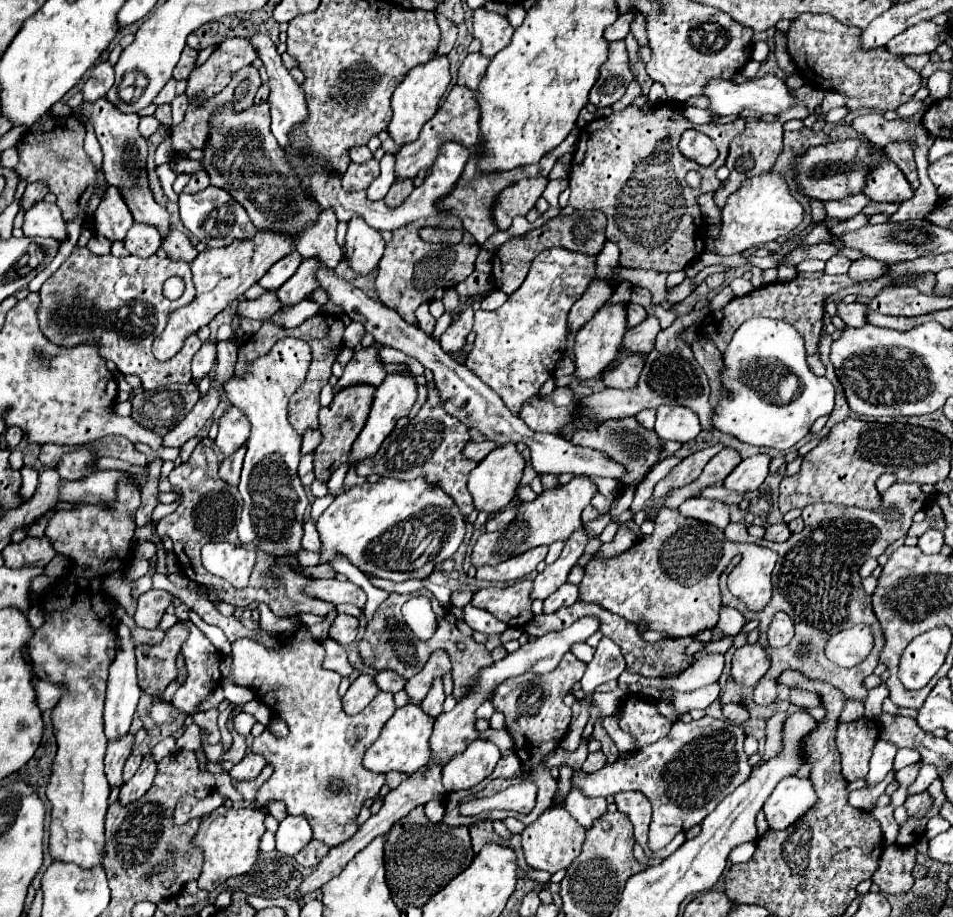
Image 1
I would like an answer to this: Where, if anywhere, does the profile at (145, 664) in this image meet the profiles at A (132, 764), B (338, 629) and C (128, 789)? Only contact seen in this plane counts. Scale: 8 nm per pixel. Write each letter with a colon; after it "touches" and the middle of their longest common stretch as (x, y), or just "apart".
A: apart
B: apart
C: apart

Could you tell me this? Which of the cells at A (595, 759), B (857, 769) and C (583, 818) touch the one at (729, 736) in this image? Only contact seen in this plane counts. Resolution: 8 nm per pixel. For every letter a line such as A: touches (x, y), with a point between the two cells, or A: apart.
A: touches (594, 770)
B: apart
C: touches (585, 795)

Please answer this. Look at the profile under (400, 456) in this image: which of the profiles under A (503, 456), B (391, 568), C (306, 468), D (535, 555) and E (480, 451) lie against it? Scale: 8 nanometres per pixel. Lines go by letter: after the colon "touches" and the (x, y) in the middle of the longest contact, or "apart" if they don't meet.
A: touches (467, 486)
B: touches (430, 483)
C: apart
D: apart
E: touches (465, 455)

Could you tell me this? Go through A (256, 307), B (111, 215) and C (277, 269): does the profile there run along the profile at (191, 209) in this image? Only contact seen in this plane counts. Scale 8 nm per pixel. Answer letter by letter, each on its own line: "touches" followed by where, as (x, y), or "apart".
A: apart
B: apart
C: apart

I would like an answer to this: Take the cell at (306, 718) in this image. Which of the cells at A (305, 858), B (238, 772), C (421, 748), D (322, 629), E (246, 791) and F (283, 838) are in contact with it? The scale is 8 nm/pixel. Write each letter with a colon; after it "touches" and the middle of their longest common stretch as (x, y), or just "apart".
A: touches (321, 843)
B: touches (261, 754)
C: touches (371, 744)
D: touches (313, 636)
E: touches (265, 781)
F: touches (307, 820)

